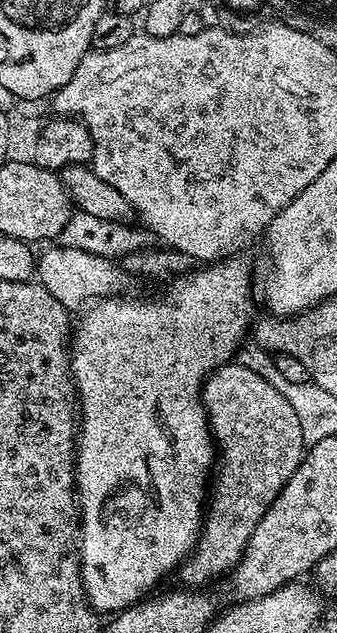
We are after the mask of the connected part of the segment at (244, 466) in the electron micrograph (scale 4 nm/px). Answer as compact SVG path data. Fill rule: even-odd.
M236 363L225 364L203 382L202 398L207 423L217 446L217 472L213 477L213 488L209 493L209 504L205 509L199 541L190 557L177 570L177 577L187 587L207 587L210 581L215 581L218 577L226 578L237 567L249 539L253 539L253 531L257 531L257 525L261 523L265 511L269 511L273 499L281 495L293 471L297 471L305 452L300 420L297 419L292 404L256 372Z

